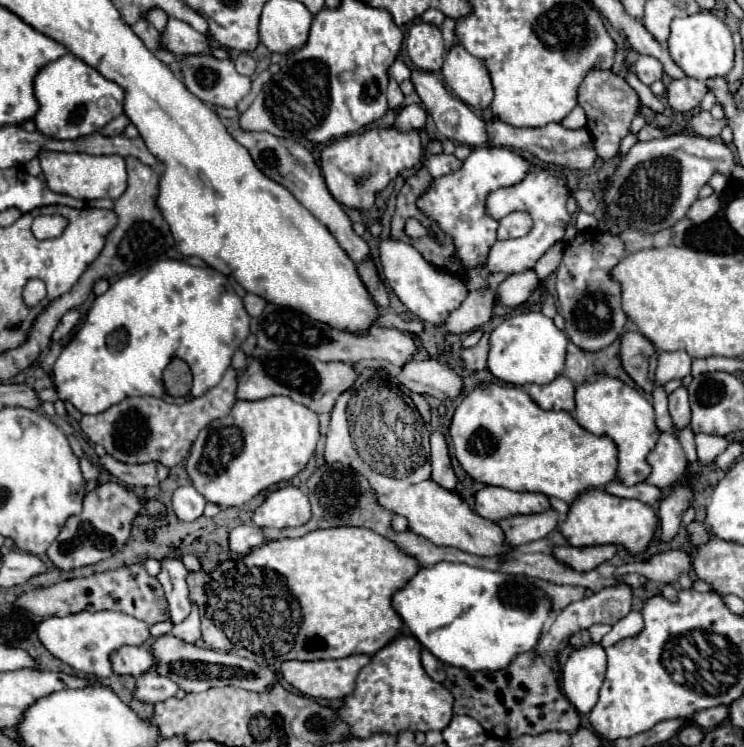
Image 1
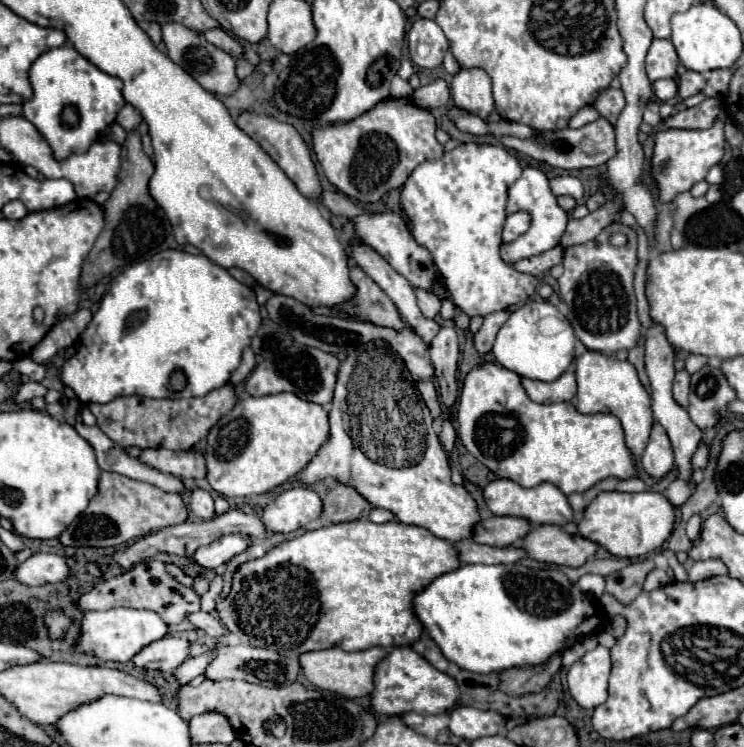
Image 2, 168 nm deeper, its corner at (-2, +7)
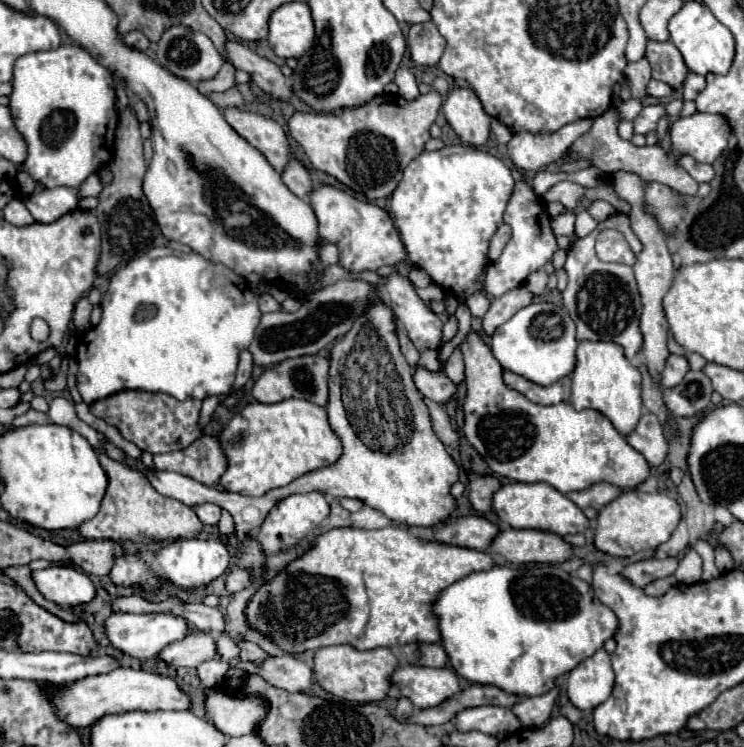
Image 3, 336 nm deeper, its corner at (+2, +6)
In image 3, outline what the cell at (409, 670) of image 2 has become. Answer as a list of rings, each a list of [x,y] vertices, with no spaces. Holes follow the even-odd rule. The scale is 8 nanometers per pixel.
[[[407,665],[399,667],[391,681],[401,689],[403,697],[409,697],[417,709],[437,707],[441,701],[459,693],[459,679],[451,669],[431,669]]]

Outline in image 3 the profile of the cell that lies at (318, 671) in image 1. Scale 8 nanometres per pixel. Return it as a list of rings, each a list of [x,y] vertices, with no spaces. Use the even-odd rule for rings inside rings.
[[[333,645],[333,647],[319,649],[313,657],[313,673],[317,683],[331,695],[347,701],[355,701],[355,703],[385,699],[391,689],[391,675],[395,673],[397,667],[399,667],[399,661],[387,647],[359,651],[351,645]]]

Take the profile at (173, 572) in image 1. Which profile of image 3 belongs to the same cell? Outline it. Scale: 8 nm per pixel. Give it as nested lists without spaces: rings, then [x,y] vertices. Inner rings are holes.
[[[241,641],[241,659],[243,661],[251,661],[255,665],[261,665],[269,655],[255,643],[251,641]]]

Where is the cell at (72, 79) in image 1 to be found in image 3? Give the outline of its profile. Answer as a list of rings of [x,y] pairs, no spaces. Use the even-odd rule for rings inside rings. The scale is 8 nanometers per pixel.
[[[59,45],[51,51],[39,51],[19,57],[15,61],[9,109],[17,131],[27,143],[27,157],[17,169],[29,173],[33,181],[47,189],[79,187],[91,173],[99,171],[113,157],[113,139],[117,129],[115,79],[95,55],[79,45]]]

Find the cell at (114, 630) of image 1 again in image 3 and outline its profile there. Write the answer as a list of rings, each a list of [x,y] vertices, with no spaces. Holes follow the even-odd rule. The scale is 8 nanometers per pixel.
[[[113,613],[105,621],[105,631],[115,649],[125,655],[137,659],[151,659],[157,657],[167,645],[181,641],[189,633],[189,625],[183,617],[171,613],[149,613],[149,615],[131,615],[131,613]]]

